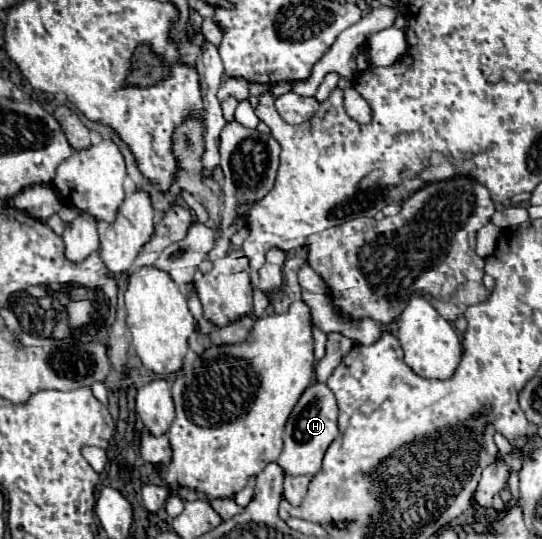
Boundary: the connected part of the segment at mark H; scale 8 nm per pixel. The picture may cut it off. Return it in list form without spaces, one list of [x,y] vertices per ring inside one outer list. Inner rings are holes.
[[[314,382],[312,386],[308,386],[286,422],[284,450],[282,450],[280,458],[276,460],[276,464],[284,470],[284,474],[314,476],[320,470],[326,448],[338,436],[336,420],[338,420],[338,406],[336,406],[336,398],[334,398],[332,390],[320,382]]]

